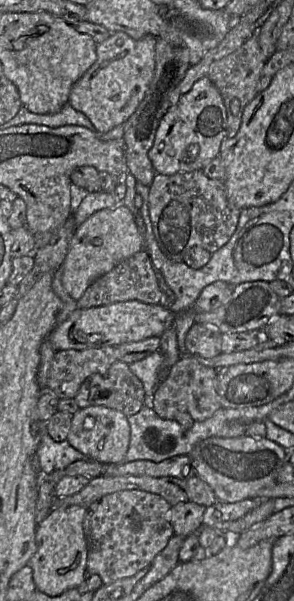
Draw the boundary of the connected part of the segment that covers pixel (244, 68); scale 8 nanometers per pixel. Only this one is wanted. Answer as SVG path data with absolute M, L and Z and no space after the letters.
M253 34L237 50L214 62L208 72L208 77L220 92L227 114L227 137L233 137L238 132L245 106L258 94L257 85L260 74L268 57L262 52L258 35Z

